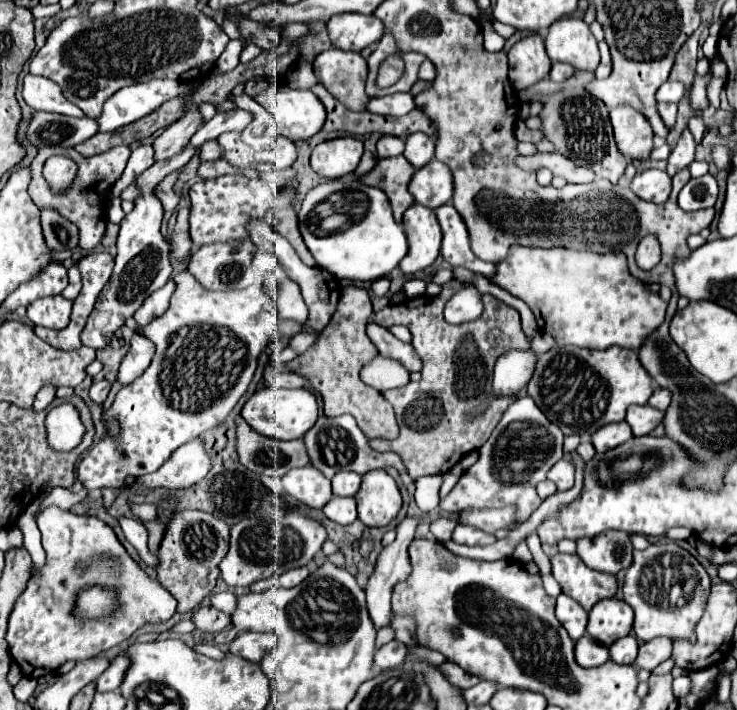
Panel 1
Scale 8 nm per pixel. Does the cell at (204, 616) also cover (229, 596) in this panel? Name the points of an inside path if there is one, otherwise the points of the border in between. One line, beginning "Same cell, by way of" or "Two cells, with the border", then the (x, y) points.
Two cells, with the border (211, 605), (213, 607), (216, 607), (217, 609), (220, 609), (220, 612), (226, 613), (228, 616), (231, 616)

